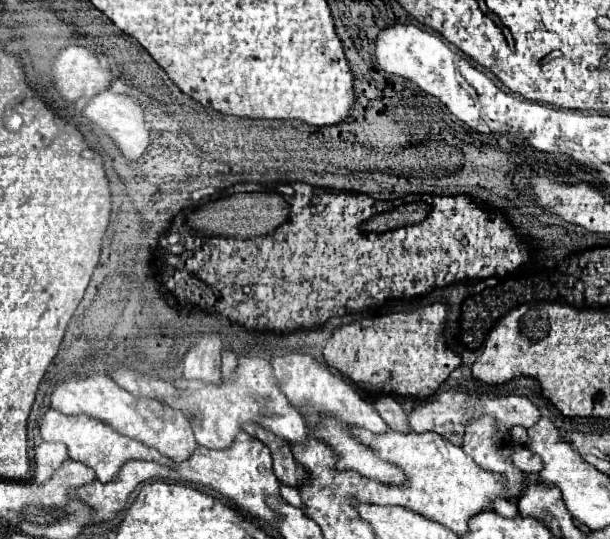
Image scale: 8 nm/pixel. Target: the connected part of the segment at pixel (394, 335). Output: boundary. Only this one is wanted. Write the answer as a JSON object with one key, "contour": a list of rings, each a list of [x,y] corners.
{"contour":[[[434,302],[412,312],[394,312],[344,324],[334,330],[326,344],[324,360],[368,392],[428,398],[462,362],[452,348],[446,348],[446,318],[448,304]]]}

